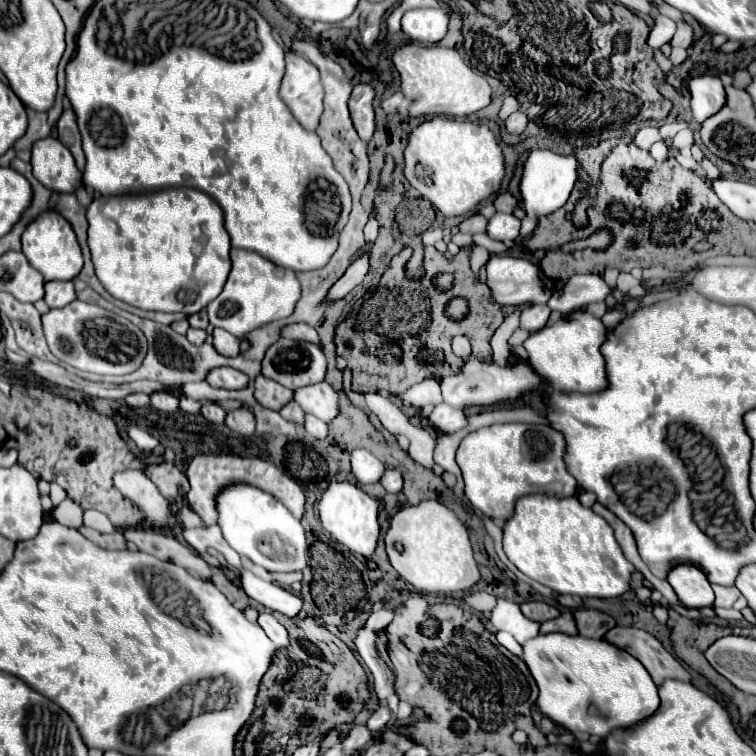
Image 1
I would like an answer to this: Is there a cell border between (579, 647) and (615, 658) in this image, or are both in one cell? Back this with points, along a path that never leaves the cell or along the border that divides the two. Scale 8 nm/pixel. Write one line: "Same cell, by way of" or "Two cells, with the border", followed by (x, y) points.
Same cell, by way of (597, 657)

